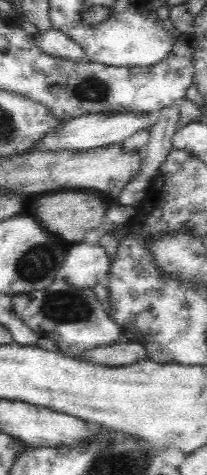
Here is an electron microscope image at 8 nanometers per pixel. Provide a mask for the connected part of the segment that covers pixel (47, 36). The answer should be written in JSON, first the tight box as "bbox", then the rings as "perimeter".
{"bbox":[33,28,87,62],"perimeter":[[[52,28],[51,30],[40,31],[37,34],[33,34],[33,37],[35,37],[37,47],[49,56],[66,58],[73,62],[87,60],[85,51],[81,49],[81,46],[75,43],[75,41],[64,32]]]}

